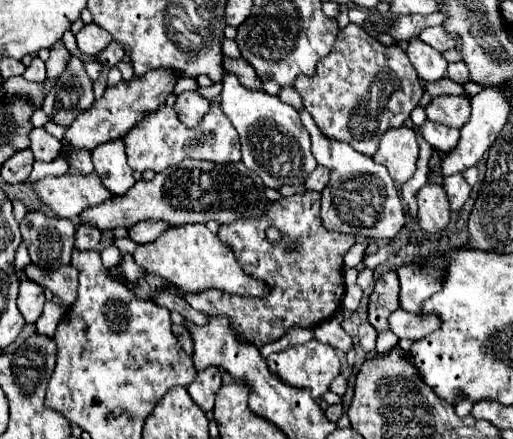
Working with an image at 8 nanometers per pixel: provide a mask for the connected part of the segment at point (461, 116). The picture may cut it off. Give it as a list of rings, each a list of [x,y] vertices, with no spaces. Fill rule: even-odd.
[[[437,96],[425,108],[427,120],[451,128],[461,128],[467,122],[469,112],[471,112],[469,98],[465,96]]]

